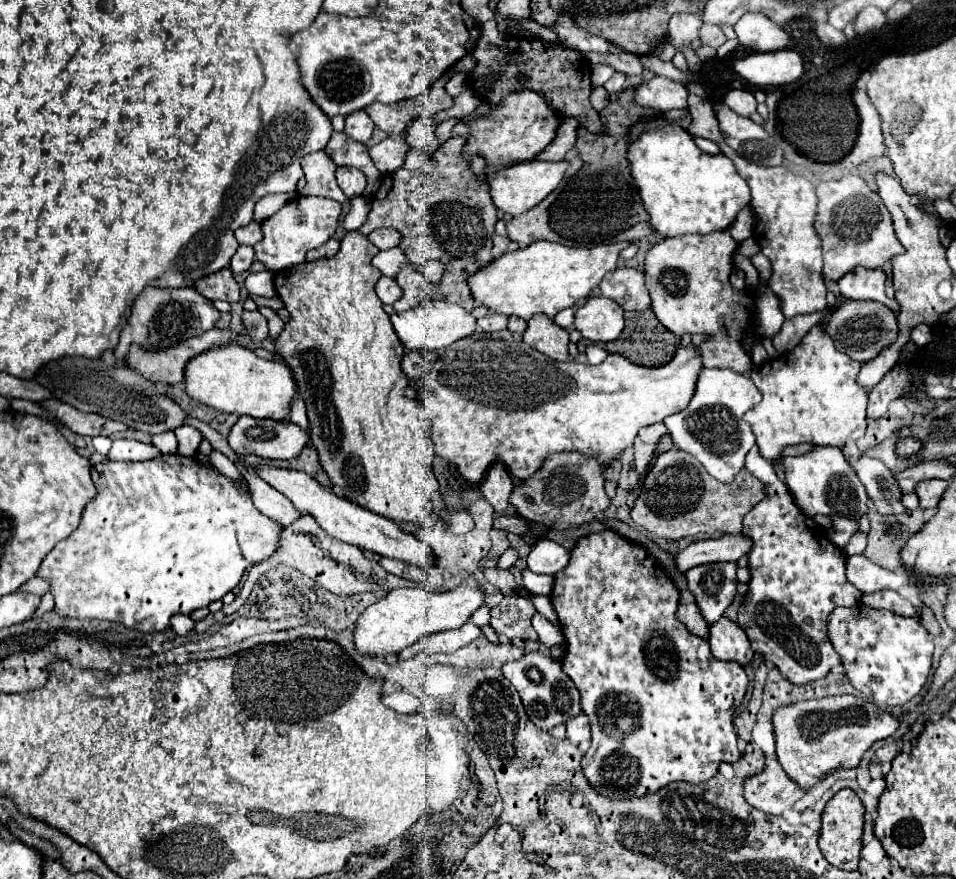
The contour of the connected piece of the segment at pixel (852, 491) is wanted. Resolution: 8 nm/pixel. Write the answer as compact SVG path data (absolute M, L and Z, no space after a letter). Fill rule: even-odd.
M818 447L802 457L786 457L784 459L786 485L796 503L796 507L808 517L826 515L832 521L834 533L830 535L832 543L840 549L848 543L848 539L858 533L858 519L868 513L868 495L854 469L846 463L842 449L838 447Z

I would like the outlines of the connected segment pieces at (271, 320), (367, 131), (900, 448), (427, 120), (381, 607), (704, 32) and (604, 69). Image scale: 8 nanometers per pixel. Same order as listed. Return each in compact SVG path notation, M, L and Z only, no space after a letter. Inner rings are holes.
M260 307L258 309L266 319L268 319L268 327L270 327L270 337L272 339L276 339L278 335L280 335L280 331L282 331L282 327L284 327L284 321L278 317L278 313L274 311L274 309L270 309L270 307Z
M356 111L356 113L346 117L344 133L350 139L354 139L358 143L366 143L372 137L372 131L374 131L374 123L372 123L372 119L368 117L366 111Z
M908 435L908 437L900 437L898 443L896 443L896 451L898 451L898 457L910 457L914 453L918 453L922 449L922 441Z
M432 115L416 117L408 123L404 129L404 141L408 149L424 153L426 159L432 159L432 155L440 149L440 139L436 137L436 121Z
M462 583L460 587L446 593L432 593L422 587L392 589L384 599L370 605L356 621L354 647L362 655L384 657L390 653L400 653L404 647L412 645L420 637L462 627L470 621L470 615L484 605L484 593L480 589Z
M702 25L702 29L700 29L700 41L702 41L704 45L710 45L710 47L718 49L718 47L726 41L726 37L724 37L724 33L720 31L718 25Z
M598 64L593 66L591 69L592 86L603 86L615 72L616 71L611 66L606 64Z

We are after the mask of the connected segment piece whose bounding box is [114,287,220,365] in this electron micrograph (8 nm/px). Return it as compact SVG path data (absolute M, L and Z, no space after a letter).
M146 287L132 305L132 315L128 317L128 323L120 333L120 343L114 349L114 355L118 363L124 365L128 349L134 343L148 351L168 349L172 345L178 345L180 341L186 341L188 337L202 335L204 331L212 329L218 319L220 319L220 311L214 307L212 301L202 297L194 287L186 287L186 289Z

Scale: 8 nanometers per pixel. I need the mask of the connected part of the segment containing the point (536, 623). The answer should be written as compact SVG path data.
M534 613L532 617L532 627L536 629L536 633L540 635L540 643L546 647L554 647L554 645L562 645L564 643L564 633L560 627L552 625L544 615Z

